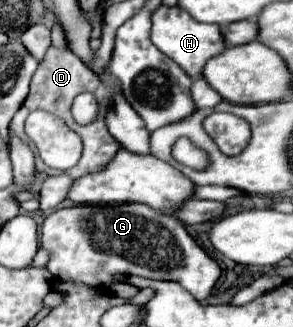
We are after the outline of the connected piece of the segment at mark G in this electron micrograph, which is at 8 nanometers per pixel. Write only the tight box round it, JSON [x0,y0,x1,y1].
[41,204,221,300]

